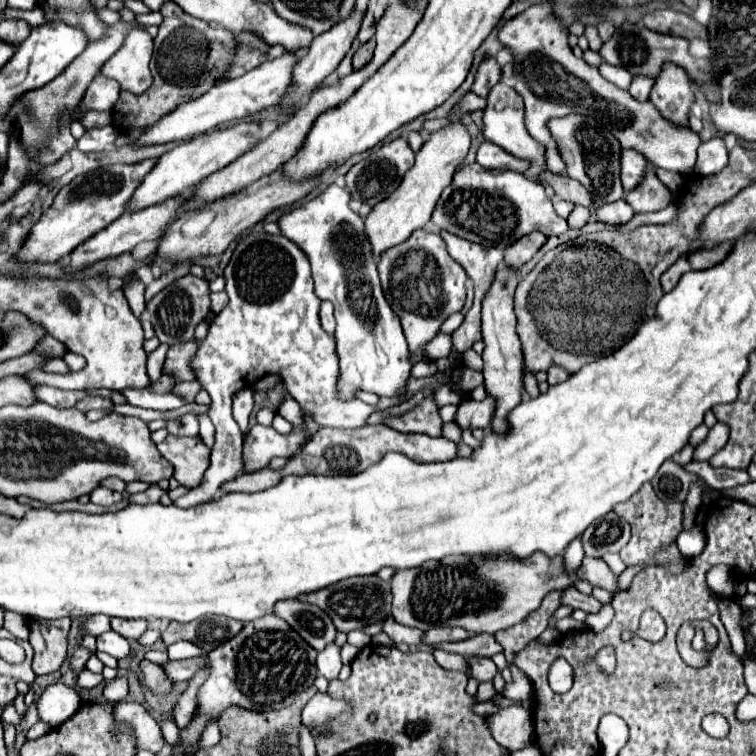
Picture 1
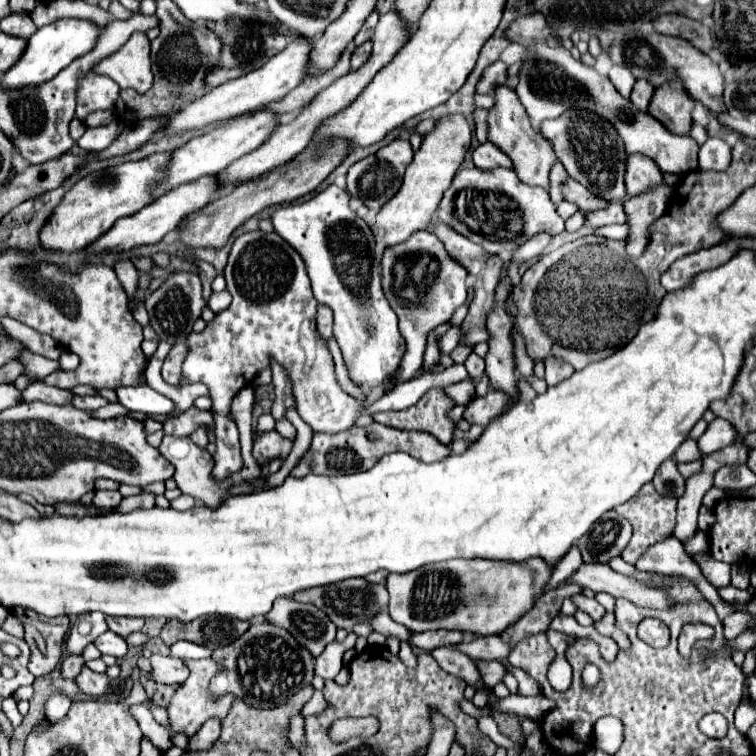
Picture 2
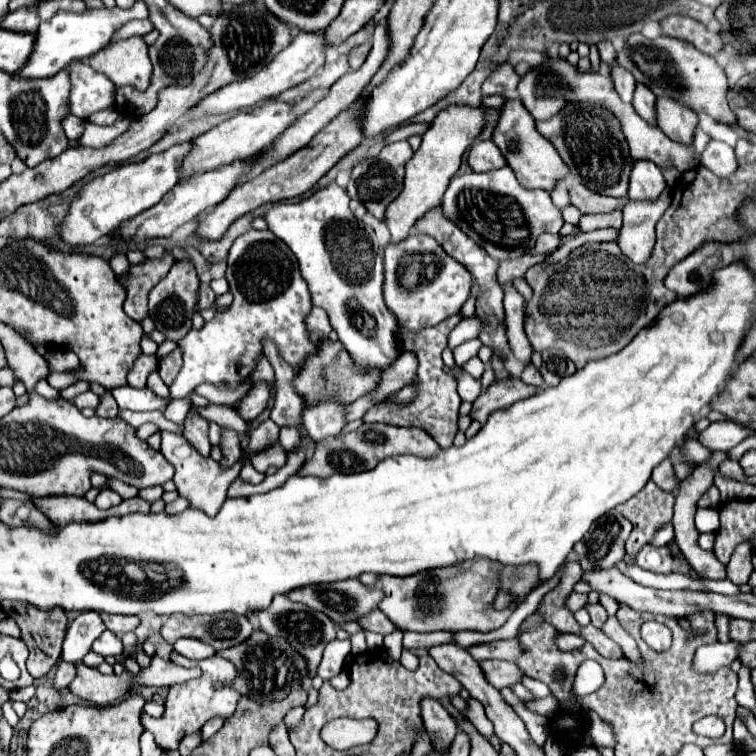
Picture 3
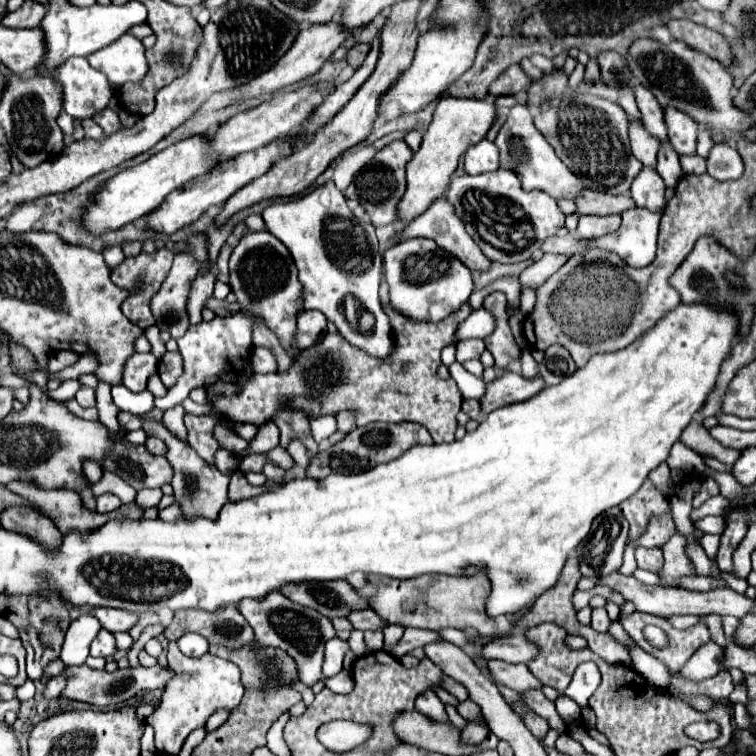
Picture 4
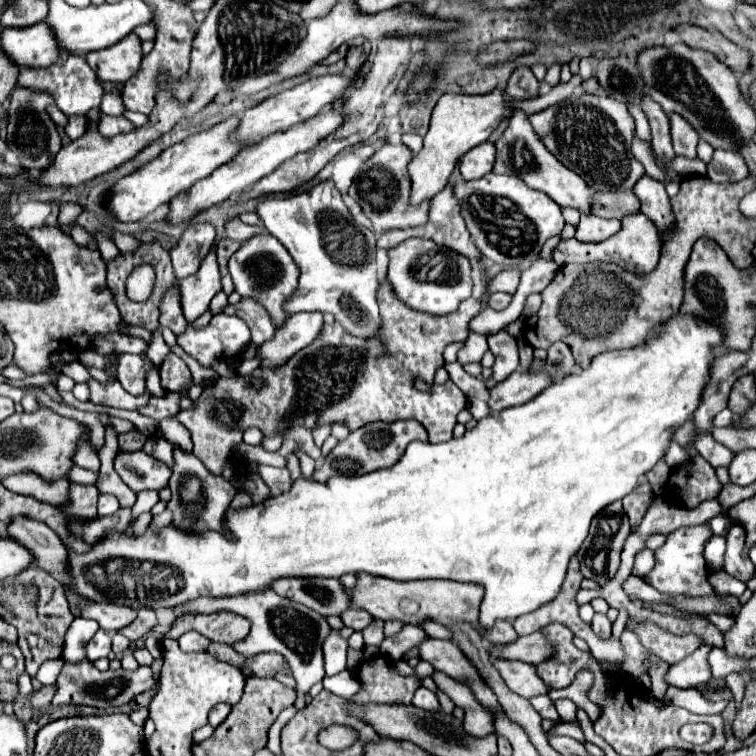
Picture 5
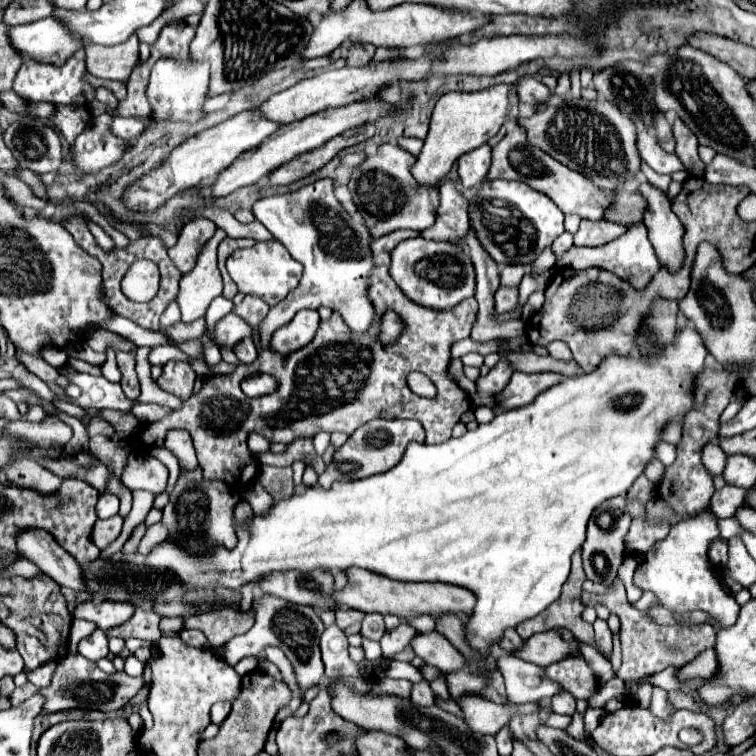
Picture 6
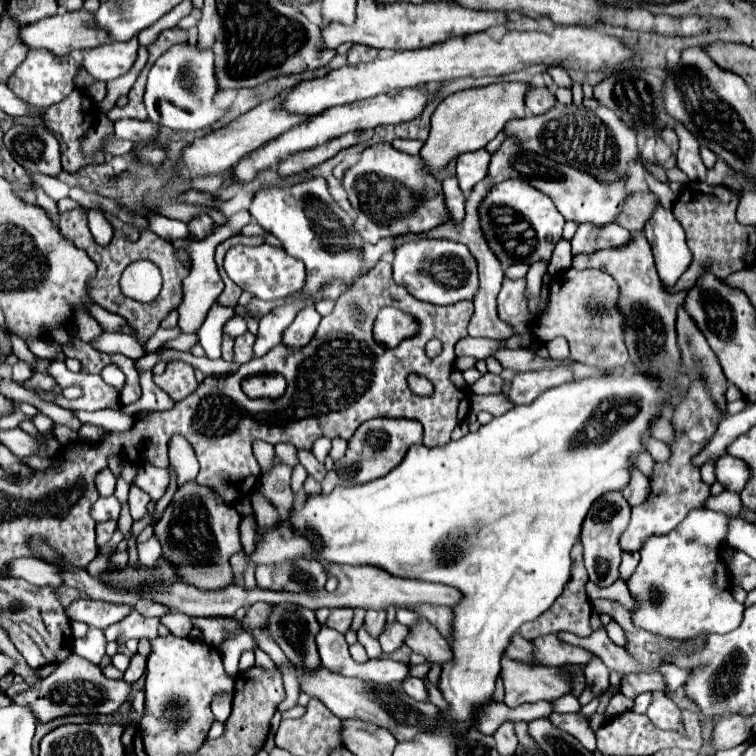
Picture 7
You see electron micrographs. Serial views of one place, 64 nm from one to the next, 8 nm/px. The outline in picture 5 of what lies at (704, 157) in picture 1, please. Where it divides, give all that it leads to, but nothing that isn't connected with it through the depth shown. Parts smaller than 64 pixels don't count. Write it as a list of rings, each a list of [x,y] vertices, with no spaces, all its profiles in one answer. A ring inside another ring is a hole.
[[[718,148],[714,150],[714,156],[708,162],[706,176],[712,182],[738,182],[748,176],[748,166],[738,152]]]

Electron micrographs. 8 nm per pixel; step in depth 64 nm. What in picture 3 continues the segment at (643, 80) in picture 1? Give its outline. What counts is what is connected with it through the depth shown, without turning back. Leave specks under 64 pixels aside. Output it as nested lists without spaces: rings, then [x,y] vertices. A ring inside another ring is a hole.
[[[636,84],[636,90],[634,90],[634,100],[632,100],[632,106],[636,108],[636,112],[640,112],[640,116],[644,120],[652,120],[656,122],[654,118],[654,92],[646,86],[646,84]]]

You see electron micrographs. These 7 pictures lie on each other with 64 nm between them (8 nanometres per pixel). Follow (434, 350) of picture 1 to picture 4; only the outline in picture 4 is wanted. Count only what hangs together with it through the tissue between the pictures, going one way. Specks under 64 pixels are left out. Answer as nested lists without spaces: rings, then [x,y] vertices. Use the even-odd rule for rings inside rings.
[[[480,308],[476,312],[472,312],[458,328],[456,332],[456,342],[460,340],[466,340],[466,338],[486,338],[488,334],[492,334],[494,330],[494,316],[486,310],[486,308]]]

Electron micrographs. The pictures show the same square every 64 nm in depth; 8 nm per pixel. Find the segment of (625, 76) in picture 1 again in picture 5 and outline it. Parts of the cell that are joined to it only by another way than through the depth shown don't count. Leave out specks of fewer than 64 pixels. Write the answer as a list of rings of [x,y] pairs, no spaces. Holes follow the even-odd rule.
[[[632,104],[628,110],[635,122],[635,134],[640,136],[640,140],[651,144],[652,136],[648,119],[639,105]]]

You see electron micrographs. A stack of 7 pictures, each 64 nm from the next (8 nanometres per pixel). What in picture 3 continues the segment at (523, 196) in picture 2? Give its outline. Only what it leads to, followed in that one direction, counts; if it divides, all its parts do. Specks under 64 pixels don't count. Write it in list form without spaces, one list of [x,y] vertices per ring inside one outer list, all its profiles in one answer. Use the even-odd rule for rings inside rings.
[[[508,166],[480,174],[476,172],[466,172],[460,176],[456,174],[444,194],[442,212],[452,222],[456,222],[464,234],[468,234],[492,258],[498,260],[522,256],[528,248],[534,246],[538,234],[542,232],[560,234],[560,228],[564,226],[562,214],[552,204],[550,194],[546,190],[522,188],[512,168]]]

